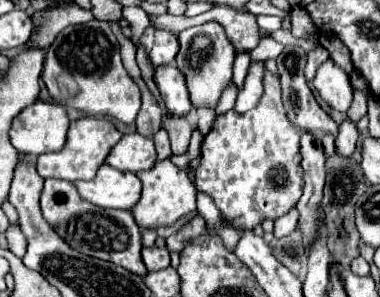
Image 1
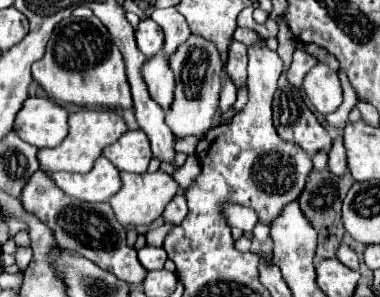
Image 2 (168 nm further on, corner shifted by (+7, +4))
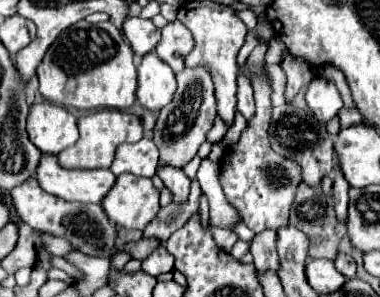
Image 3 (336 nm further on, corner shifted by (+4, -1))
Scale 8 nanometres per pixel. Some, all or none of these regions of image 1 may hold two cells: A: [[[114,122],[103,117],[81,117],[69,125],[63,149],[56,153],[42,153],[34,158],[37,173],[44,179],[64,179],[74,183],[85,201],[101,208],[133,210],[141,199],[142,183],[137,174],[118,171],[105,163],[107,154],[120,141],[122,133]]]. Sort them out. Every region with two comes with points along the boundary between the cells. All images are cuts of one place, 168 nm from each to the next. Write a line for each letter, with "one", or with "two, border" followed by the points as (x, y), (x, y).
A: two, border (104, 162), (98, 167), (92, 178), (73, 182)

